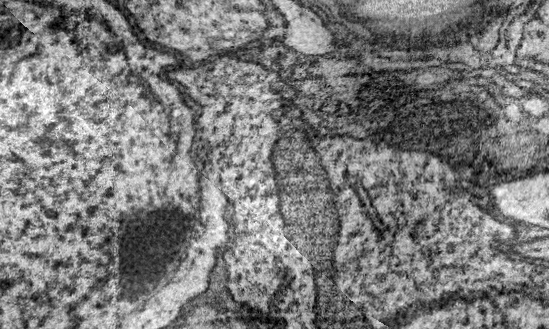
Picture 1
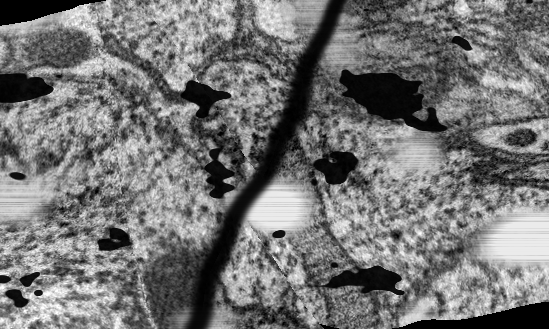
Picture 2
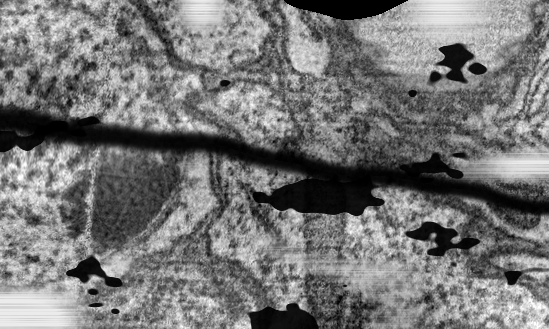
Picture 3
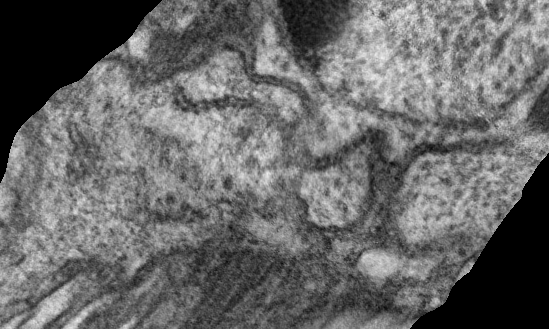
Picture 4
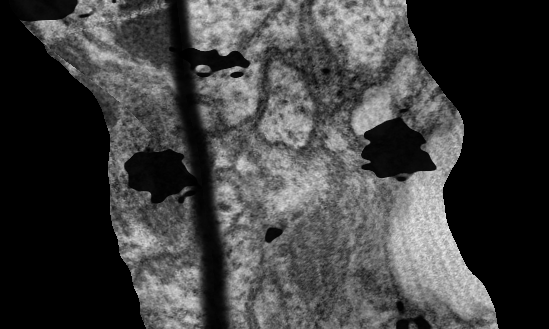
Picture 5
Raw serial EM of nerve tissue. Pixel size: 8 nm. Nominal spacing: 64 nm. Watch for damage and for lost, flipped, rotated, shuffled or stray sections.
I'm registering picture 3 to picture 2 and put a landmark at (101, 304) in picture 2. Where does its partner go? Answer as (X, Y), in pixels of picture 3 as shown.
(49, 203)

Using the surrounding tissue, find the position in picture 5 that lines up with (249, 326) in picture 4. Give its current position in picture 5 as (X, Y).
(354, 271)

